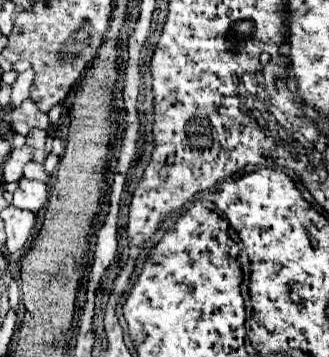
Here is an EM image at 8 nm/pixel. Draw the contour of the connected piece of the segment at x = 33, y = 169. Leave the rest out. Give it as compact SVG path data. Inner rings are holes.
M28 163L28 167L24 169L24 177L28 177L28 179L38 179L38 181L48 183L48 175L42 175L42 173L44 173L44 167L38 165L38 163Z

